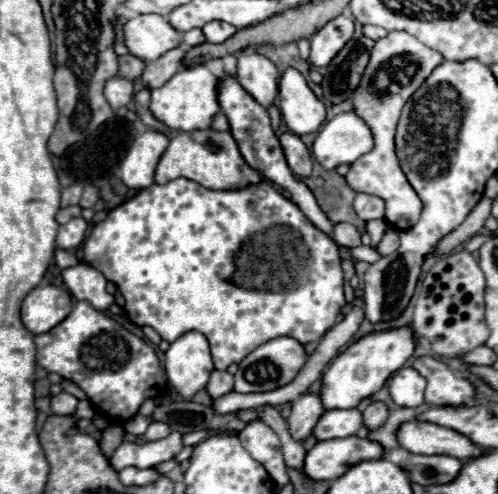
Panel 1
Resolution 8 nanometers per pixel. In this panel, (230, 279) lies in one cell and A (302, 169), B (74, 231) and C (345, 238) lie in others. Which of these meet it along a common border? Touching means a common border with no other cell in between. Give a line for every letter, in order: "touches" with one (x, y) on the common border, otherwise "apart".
A: apart
B: touches (86, 236)
C: touches (334, 241)

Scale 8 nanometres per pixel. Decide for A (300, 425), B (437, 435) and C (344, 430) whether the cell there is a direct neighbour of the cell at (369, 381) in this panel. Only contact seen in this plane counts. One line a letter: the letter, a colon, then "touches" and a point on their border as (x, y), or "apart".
A: touches (322, 402)
B: apart
C: touches (341, 408)

